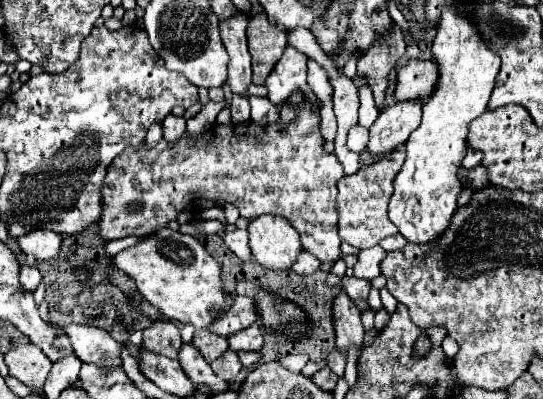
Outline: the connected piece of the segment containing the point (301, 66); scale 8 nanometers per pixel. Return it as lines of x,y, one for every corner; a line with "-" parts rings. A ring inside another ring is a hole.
287,46
281,60
275,64
273,72
267,76
267,98
279,106
285,102
293,92
303,92
313,104
318,98
307,84
307,56
301,54
297,48

